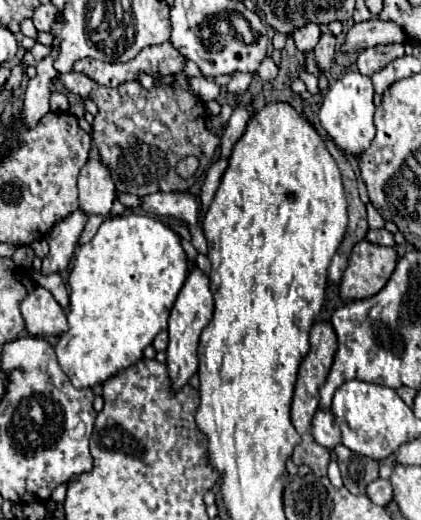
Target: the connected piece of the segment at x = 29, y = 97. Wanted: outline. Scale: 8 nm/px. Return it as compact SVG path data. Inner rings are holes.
M57 36L53 40L49 56L45 56L35 68L37 76L29 80L25 98L23 98L23 114L25 126L35 126L47 112L49 112L49 96L51 96L51 86L57 80L59 72L53 68L53 60L57 60Z

